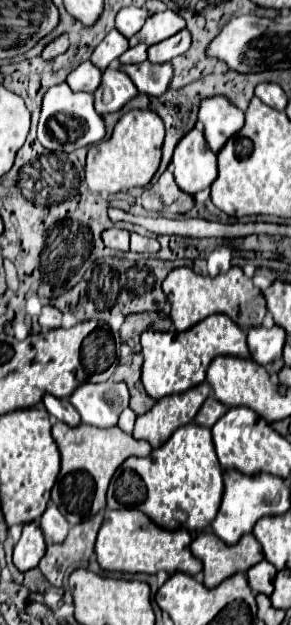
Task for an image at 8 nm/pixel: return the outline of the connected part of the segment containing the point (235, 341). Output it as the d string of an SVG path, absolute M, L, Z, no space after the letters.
M213 314L187 332L155 332L147 330L141 334L141 354L143 354L143 376L141 382L145 390L155 398L163 398L169 394L185 392L205 380L205 370L215 356L237 356L249 358L247 342L243 330L231 322L225 314Z

